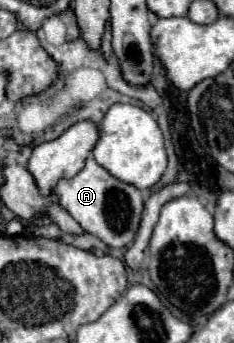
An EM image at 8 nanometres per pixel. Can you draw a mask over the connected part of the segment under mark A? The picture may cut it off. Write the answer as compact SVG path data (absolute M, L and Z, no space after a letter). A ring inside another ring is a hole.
M93 157L85 161L85 167L71 179L59 179L55 185L55 193L59 195L61 205L69 211L69 215L91 235L99 237L109 247L125 247L137 235L141 211L143 211L143 195L137 187L115 179L109 171L105 171ZM115 187L115 215L107 215L107 193Z

